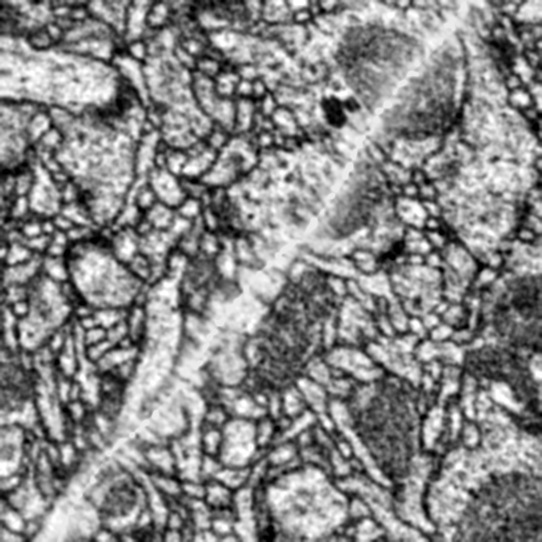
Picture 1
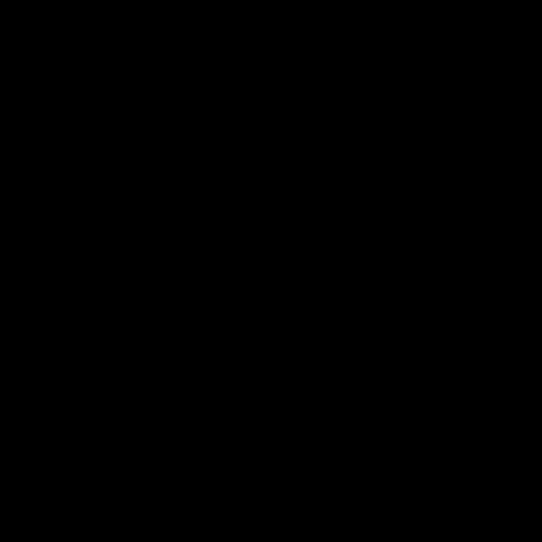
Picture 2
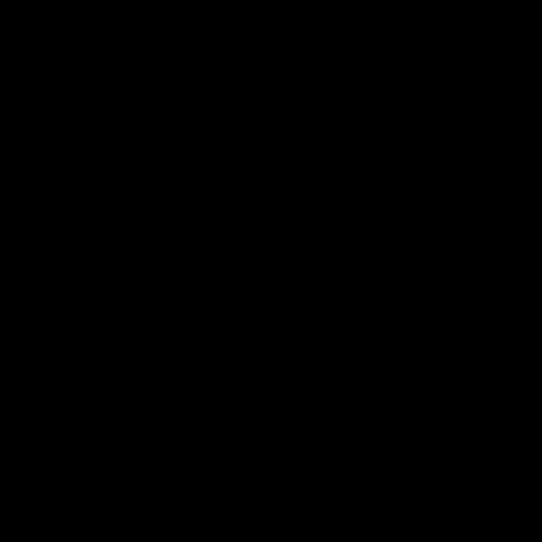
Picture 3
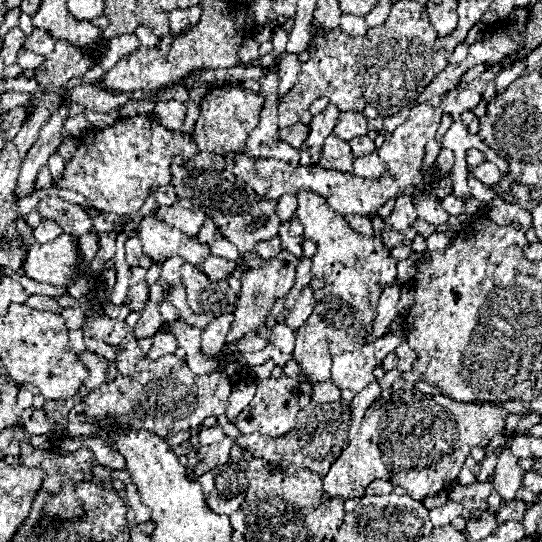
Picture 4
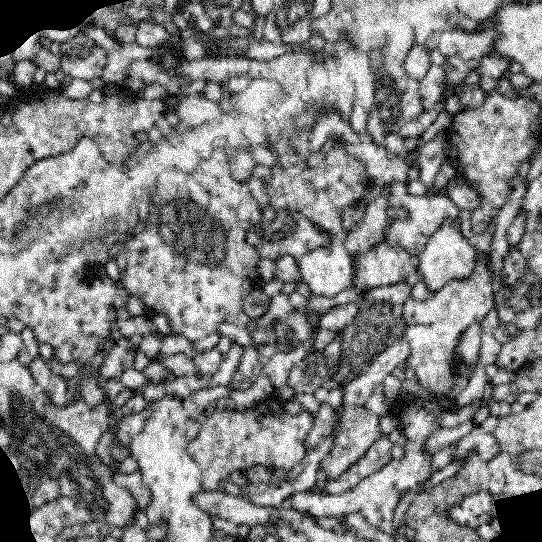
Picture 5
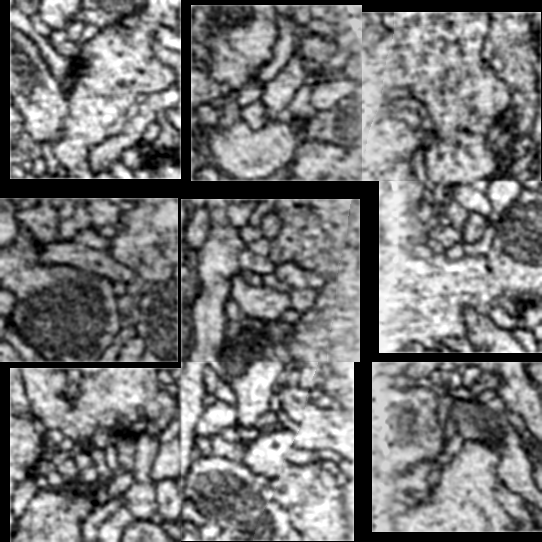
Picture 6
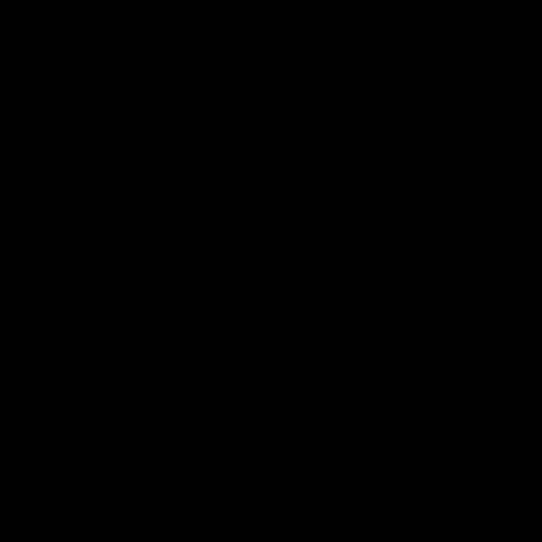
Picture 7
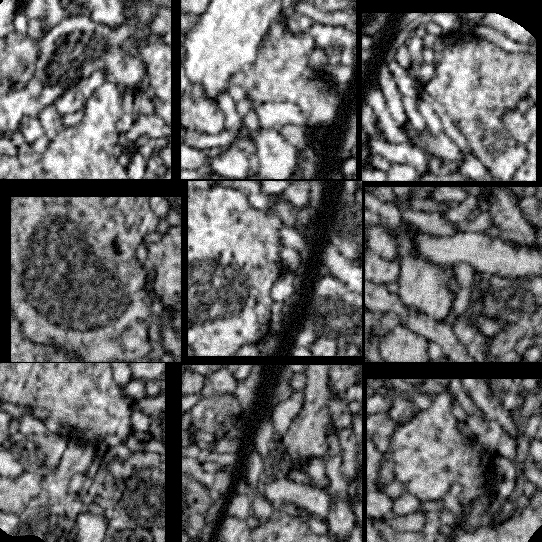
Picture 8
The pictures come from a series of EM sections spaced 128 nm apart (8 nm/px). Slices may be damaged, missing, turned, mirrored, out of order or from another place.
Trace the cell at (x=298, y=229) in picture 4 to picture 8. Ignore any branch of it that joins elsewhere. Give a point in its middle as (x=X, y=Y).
(x=289, y=237)

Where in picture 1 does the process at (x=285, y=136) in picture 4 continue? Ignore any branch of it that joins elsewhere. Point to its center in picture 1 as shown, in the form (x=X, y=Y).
(x=125, y=246)

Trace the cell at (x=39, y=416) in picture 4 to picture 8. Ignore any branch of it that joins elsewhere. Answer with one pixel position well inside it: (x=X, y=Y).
(x=413, y=522)

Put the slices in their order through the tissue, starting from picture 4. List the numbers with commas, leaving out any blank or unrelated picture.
4, 1, 8, 5, 6

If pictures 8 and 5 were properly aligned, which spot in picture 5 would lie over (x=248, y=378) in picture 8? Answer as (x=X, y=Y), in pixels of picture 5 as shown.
(x=259, y=173)

